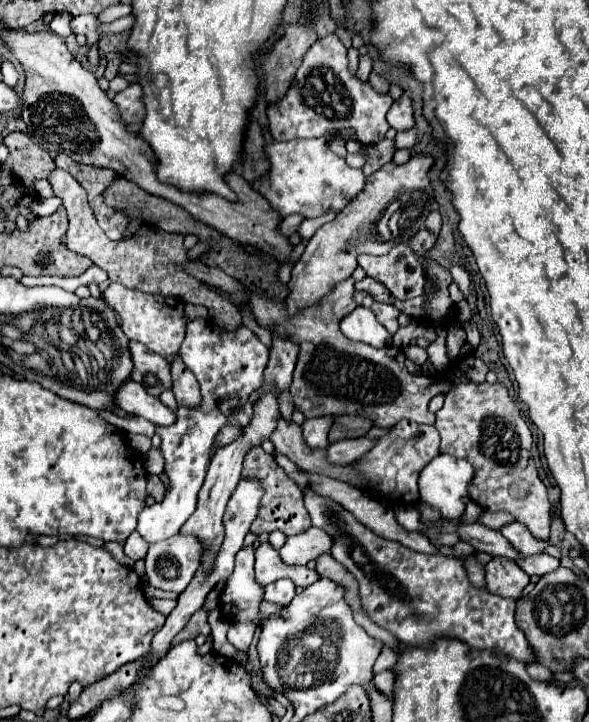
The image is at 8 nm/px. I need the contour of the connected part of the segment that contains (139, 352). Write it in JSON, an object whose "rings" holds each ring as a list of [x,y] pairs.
{"rings":[[[131,341],[129,343],[131,353],[133,353],[133,363],[135,363],[135,371],[133,371],[133,381],[143,383],[147,393],[159,397],[163,391],[171,389],[171,363],[149,351],[145,345]]]}

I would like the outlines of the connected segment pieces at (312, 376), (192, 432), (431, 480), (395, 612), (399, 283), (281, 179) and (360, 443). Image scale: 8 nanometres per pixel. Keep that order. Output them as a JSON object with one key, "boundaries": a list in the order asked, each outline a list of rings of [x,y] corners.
{"boundaries":[[[[353,277],[343,279],[317,305],[305,307],[297,313],[289,313],[285,301],[275,301],[267,295],[259,295],[245,289],[245,301],[251,307],[257,325],[275,331],[279,337],[299,345],[299,359],[291,383],[291,397],[305,417],[357,413],[361,417],[369,417],[379,427],[393,427],[393,423],[399,423],[401,419],[433,425],[435,415],[427,411],[431,397],[435,397],[437,393],[445,395],[461,379],[467,379],[471,383],[485,381],[489,367],[473,353],[455,359],[451,367],[447,367],[441,375],[435,375],[433,379],[411,375],[403,365],[405,353],[397,347],[375,349],[371,345],[347,339],[341,333],[339,323],[345,315],[349,315],[357,307],[353,299],[355,293],[353,283],[355,283]]],[[[193,319],[187,323],[187,337],[179,351],[183,363],[193,371],[201,385],[203,401],[195,409],[179,407],[175,425],[157,427],[161,435],[161,451],[165,457],[165,475],[169,475],[171,487],[161,503],[145,507],[139,513],[137,531],[147,543],[157,543],[179,533],[183,523],[193,515],[197,505],[197,493],[205,481],[209,451],[219,429],[229,421],[237,405],[245,405],[257,389],[263,385],[263,371],[269,361],[269,349],[247,327],[239,327],[237,335],[223,331],[211,319]]],[[[439,454],[421,471],[421,499],[439,509],[445,519],[457,521],[465,511],[463,497],[469,495],[473,477],[475,469],[465,459]]],[[[309,487],[303,489],[305,509],[311,515],[313,527],[319,527],[327,531],[333,539],[331,555],[349,571],[359,583],[361,603],[373,617],[373,621],[387,631],[391,631],[399,641],[409,645],[431,645],[437,637],[455,637],[465,643],[469,643],[475,649],[499,649],[501,653],[521,659],[527,663],[535,663],[535,655],[519,627],[515,625],[515,601],[505,599],[499,595],[493,595],[489,591],[475,591],[475,587],[469,583],[467,573],[463,569],[463,563],[445,555],[423,555],[413,549],[403,547],[397,541],[383,539],[375,535],[371,529],[361,525],[349,511],[345,511],[339,503],[325,499],[323,495],[317,495],[315,491],[309,491]]],[[[405,243],[381,257],[361,255],[359,265],[369,277],[381,281],[395,299],[405,301],[425,293],[425,271]]],[[[293,139],[285,143],[267,145],[271,163],[271,177],[259,179],[253,187],[263,193],[275,211],[283,217],[299,213],[303,217],[319,217],[327,211],[341,211],[365,187],[361,169],[353,169],[345,159],[337,157],[327,141],[321,139]]],[[[359,437],[359,439],[345,439],[345,441],[337,441],[331,443],[327,447],[327,457],[331,463],[335,465],[347,465],[347,463],[355,463],[357,459],[361,459],[361,455],[365,455],[365,451],[369,447],[373,447],[373,443],[377,443],[377,439],[367,439],[367,437]]]]}

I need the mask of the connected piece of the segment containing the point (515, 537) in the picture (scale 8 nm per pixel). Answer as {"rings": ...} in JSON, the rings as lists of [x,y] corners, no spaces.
{"rings":[[[511,523],[511,525],[505,525],[501,529],[501,533],[507,537],[507,541],[521,553],[521,555],[539,555],[539,553],[545,553],[545,547],[549,545],[549,541],[543,541],[543,539],[537,539],[533,537],[525,525],[521,523]]]}

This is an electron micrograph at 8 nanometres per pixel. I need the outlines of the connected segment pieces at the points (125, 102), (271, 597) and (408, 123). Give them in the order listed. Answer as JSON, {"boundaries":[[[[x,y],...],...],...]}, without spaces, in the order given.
{"boundaries":[[[[131,83],[125,91],[117,93],[113,97],[113,103],[119,109],[119,119],[129,125],[139,125],[143,121],[143,101],[141,101],[141,87],[137,83]]],[[[279,579],[265,587],[265,599],[271,603],[287,605],[289,599],[293,599],[293,597],[295,597],[295,585],[289,579]]],[[[407,93],[401,95],[399,101],[395,101],[387,113],[387,121],[395,131],[407,131],[415,127],[415,119],[413,119],[413,107],[411,107],[411,99]]]]}

